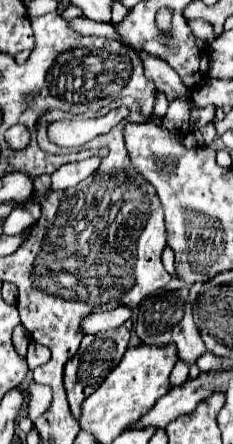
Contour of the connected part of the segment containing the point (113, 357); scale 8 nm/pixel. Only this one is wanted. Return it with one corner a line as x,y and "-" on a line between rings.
123,325
113,331
103,331
101,335
87,335
81,339
81,347
77,355
73,355
69,363
65,363
65,371
63,371
65,391
75,419
81,415
83,399
89,397
103,383
103,379
109,375
109,371
113,371
113,367
117,367
117,363
123,359
123,353
127,351
127,345
129,345
129,331

